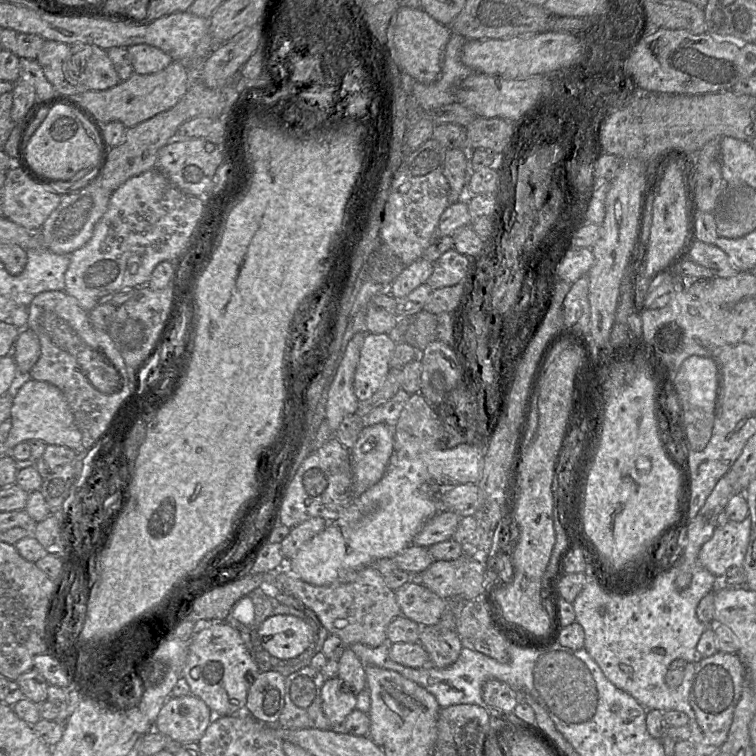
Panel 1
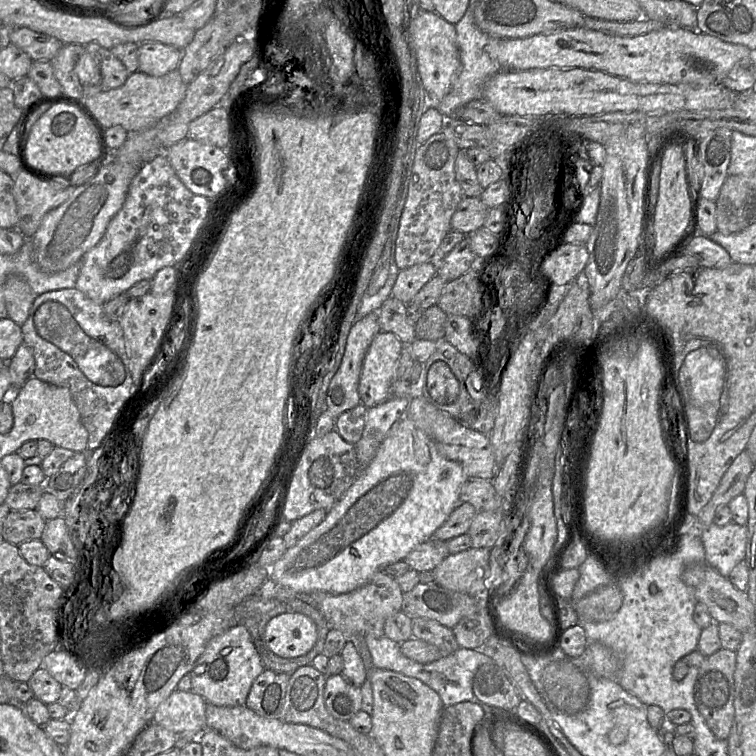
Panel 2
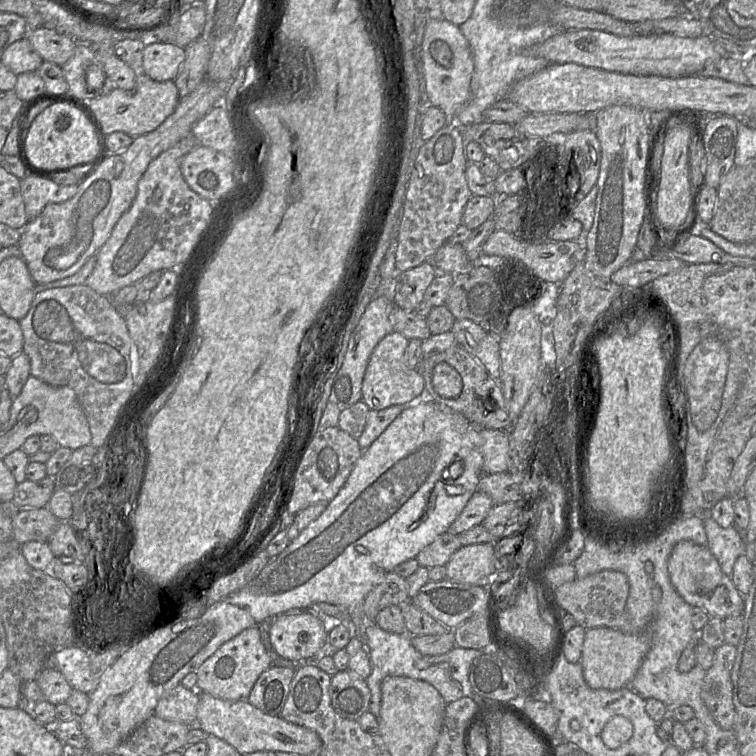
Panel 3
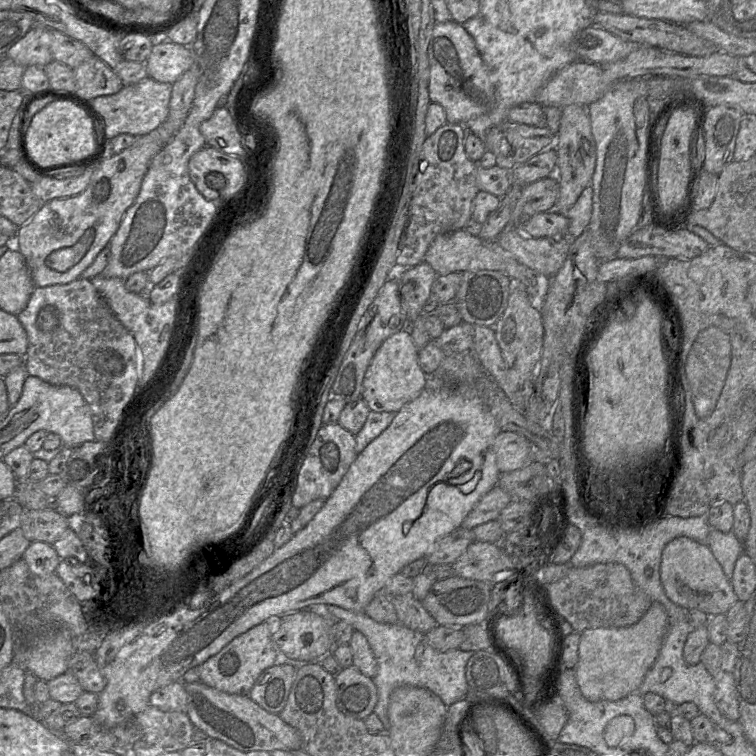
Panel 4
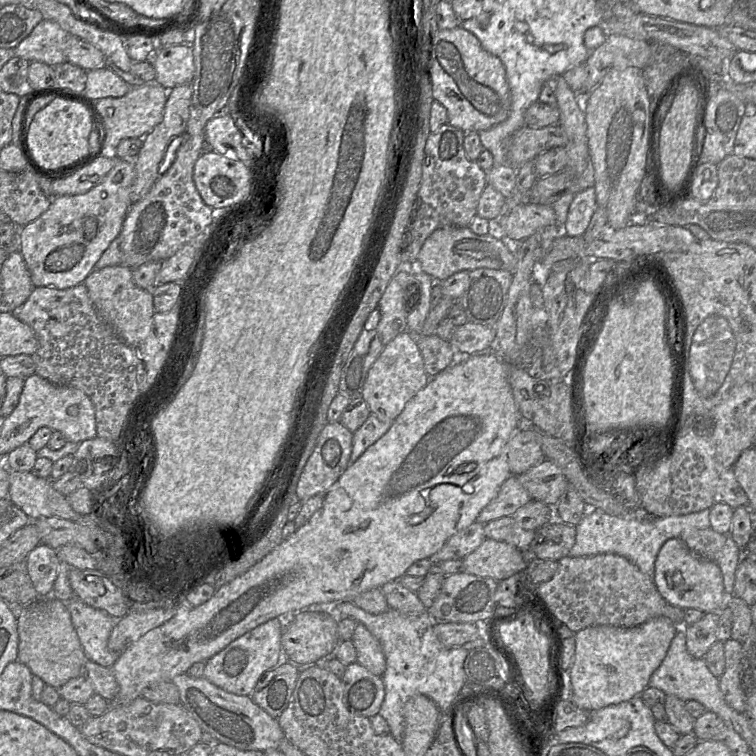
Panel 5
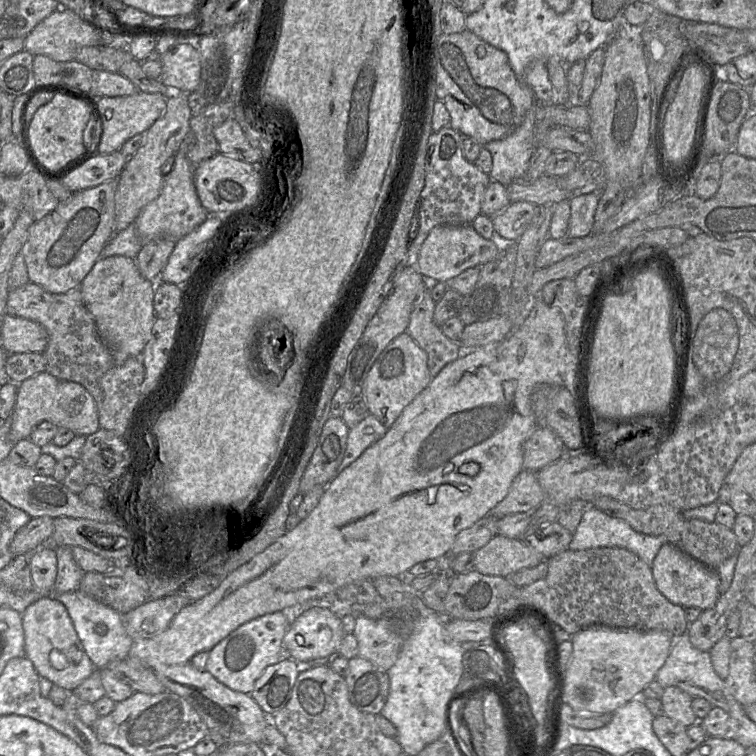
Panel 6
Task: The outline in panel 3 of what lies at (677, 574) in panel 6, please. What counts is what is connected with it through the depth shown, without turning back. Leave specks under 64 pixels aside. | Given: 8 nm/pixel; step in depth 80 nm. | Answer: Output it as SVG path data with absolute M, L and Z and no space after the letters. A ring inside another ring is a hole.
M680 541L673 548L668 560L670 580L679 595L692 607L706 610L711 617L725 619L744 610L744 596L742 596L731 577L721 569L716 557L708 546L695 544L691 541Z

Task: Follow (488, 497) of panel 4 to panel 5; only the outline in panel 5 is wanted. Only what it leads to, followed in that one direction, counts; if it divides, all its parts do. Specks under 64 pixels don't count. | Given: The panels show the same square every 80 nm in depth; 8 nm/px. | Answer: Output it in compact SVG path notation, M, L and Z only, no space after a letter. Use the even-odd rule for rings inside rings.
M510 476L502 484L496 498L483 508L476 518L476 522L486 524L502 517L511 516L532 500L517 476Z

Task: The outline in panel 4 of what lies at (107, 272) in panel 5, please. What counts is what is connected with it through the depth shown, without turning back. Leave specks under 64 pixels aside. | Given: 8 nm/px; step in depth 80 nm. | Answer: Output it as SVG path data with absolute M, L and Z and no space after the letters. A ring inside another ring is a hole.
M96 276L90 280L128 331L132 330L136 317L151 305L149 298L129 292L123 279Z

